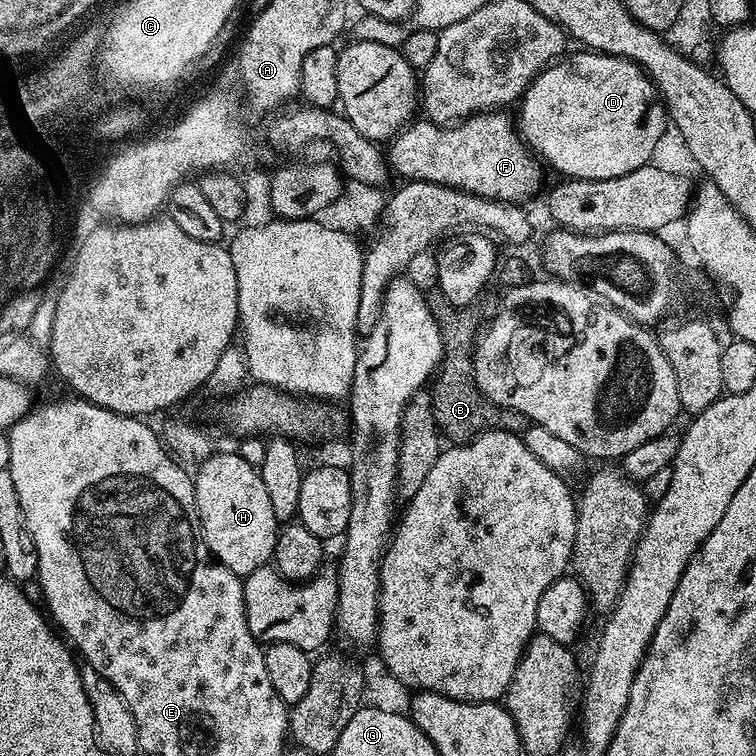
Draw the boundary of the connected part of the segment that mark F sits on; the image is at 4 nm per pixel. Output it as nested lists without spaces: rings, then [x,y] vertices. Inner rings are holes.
[[[478,112],[451,126],[417,119],[387,145],[388,167],[408,182],[434,182],[487,200],[503,200],[505,204],[525,202],[540,188],[542,164],[524,143],[513,117],[511,120],[506,113]]]

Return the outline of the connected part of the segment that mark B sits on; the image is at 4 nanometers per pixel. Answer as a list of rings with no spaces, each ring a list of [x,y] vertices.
[[[433,290],[432,293],[429,291],[426,299],[433,313],[438,314],[438,323],[444,338],[444,359],[435,373],[434,383],[430,388],[437,429],[442,433],[448,428],[444,436],[452,432],[448,438],[452,442],[457,436],[468,436],[471,440],[475,440],[476,428],[484,428],[487,432],[499,430],[524,434],[524,431],[530,428],[528,416],[516,412],[513,408],[502,408],[498,404],[493,404],[480,393],[480,387],[476,384],[476,377],[472,374],[474,355],[472,343],[478,327],[476,328],[476,316],[471,312],[473,309],[453,304],[439,290]]]

